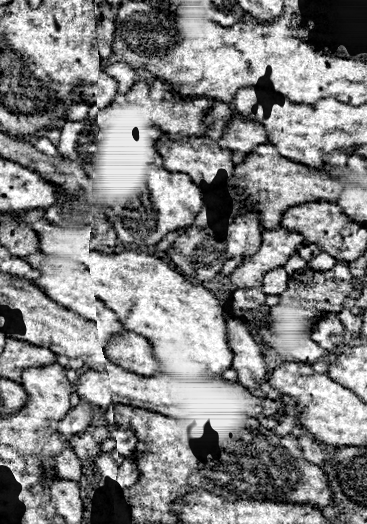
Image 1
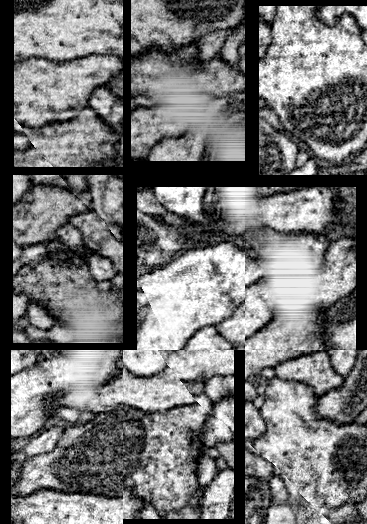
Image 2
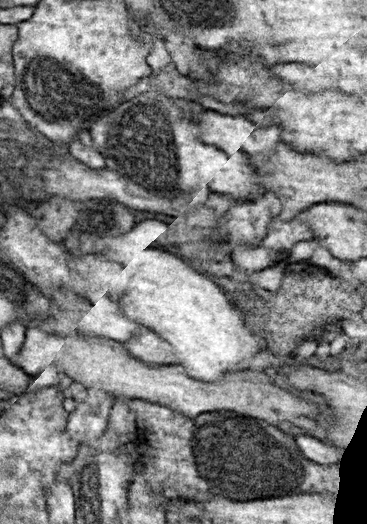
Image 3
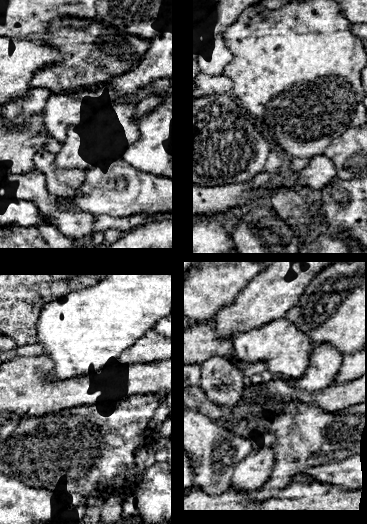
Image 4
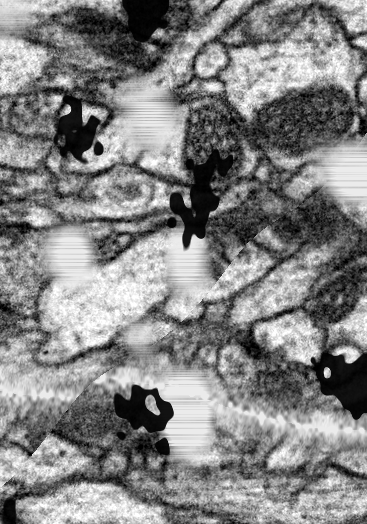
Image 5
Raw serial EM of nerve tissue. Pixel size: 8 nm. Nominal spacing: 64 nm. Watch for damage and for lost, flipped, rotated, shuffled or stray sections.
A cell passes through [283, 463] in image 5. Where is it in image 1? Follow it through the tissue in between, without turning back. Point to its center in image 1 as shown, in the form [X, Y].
[64, 493]

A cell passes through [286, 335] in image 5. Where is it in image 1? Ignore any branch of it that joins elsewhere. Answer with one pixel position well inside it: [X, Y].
[17, 356]

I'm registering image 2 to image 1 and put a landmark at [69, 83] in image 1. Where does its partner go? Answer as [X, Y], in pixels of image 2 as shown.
[294, 100]

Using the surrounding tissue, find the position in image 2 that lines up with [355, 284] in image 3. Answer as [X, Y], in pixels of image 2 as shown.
[17, 266]

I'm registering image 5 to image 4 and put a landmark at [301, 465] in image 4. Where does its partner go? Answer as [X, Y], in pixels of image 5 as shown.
[334, 457]

